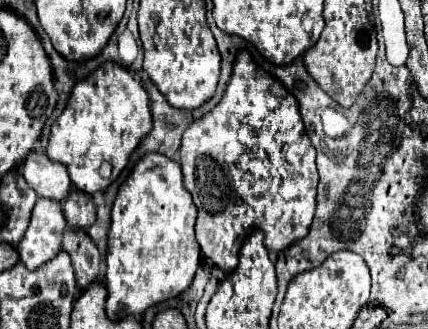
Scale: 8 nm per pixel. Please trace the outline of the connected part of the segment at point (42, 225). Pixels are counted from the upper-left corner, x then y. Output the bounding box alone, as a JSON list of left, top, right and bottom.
[17,199,67,269]

